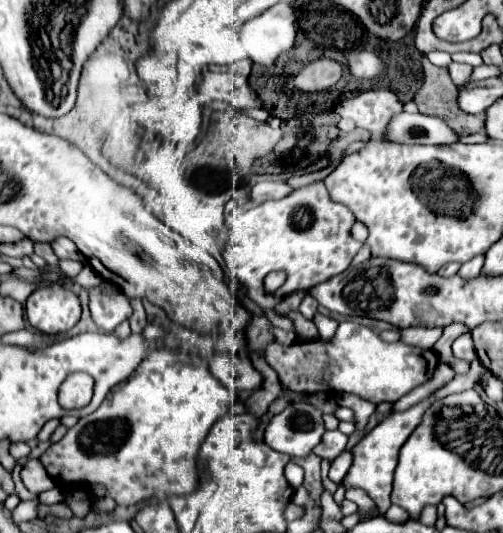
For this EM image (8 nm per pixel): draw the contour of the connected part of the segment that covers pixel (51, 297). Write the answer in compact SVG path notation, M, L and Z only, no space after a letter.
M53 284L35 290L27 298L27 318L29 324L45 334L71 330L81 316L81 304L77 294Z

